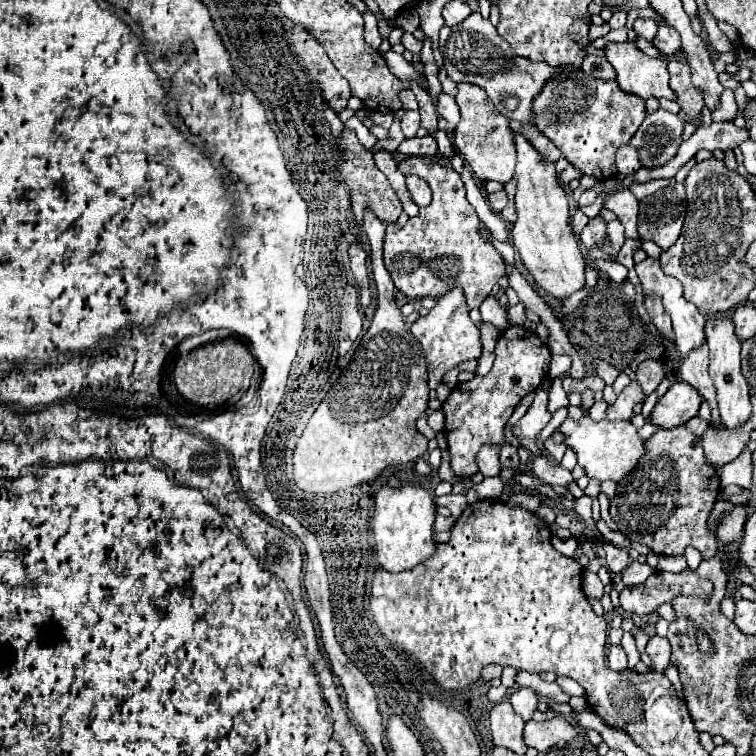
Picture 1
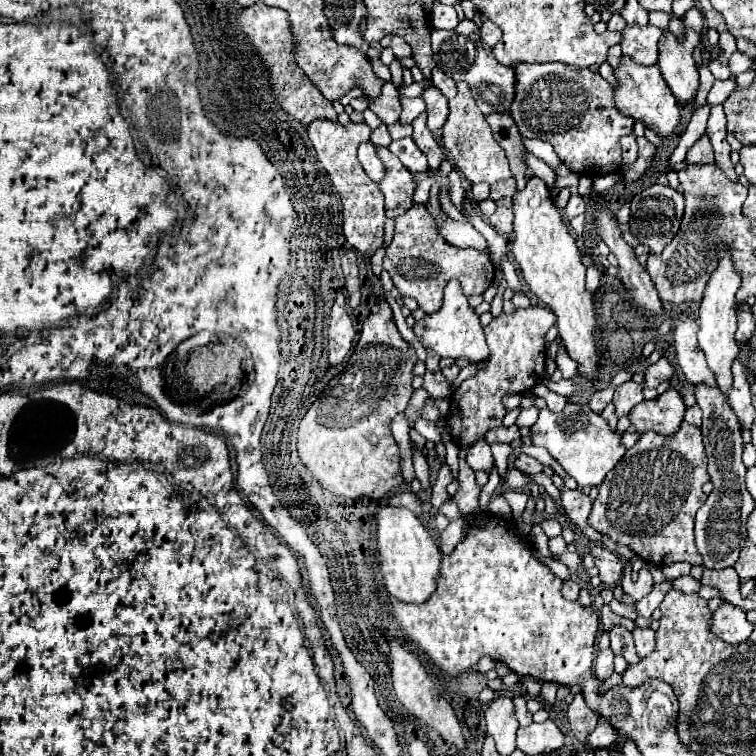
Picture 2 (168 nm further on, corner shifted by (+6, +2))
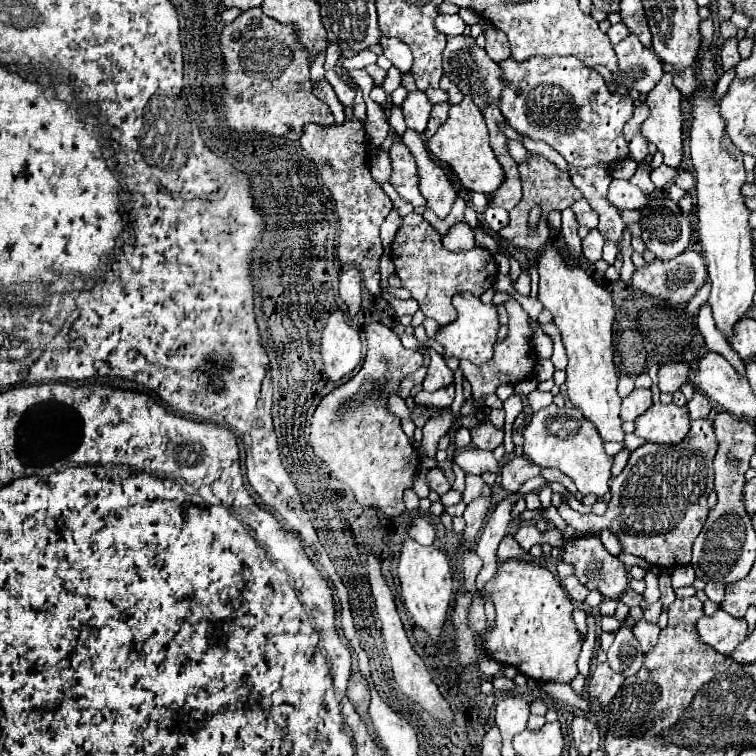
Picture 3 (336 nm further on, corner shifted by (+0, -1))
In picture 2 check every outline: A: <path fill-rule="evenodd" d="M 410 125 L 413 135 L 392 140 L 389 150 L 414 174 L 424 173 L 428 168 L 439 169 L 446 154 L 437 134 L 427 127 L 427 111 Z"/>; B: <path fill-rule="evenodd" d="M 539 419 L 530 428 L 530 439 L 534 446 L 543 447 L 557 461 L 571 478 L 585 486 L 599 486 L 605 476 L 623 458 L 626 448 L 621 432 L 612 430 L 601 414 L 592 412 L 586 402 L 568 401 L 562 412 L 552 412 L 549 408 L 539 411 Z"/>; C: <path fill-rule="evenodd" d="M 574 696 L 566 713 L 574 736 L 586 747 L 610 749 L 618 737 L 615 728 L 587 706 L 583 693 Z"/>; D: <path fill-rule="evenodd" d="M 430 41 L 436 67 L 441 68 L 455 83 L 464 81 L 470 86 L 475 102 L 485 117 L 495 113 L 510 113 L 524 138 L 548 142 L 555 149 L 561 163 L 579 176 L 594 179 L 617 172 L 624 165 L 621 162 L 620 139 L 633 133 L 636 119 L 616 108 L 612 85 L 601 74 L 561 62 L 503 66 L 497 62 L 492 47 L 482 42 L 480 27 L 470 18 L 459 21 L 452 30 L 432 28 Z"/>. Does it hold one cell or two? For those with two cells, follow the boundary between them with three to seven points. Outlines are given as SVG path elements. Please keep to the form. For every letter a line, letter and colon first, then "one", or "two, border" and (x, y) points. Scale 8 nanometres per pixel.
A: two, border (412, 136), (414, 143), (427, 158), (428, 167)
B: one
C: two, border (599, 716), (594, 728), (586, 736), (586, 745)
D: two, border (511, 67), (514, 69), (516, 83), (514, 98), (510, 104), (510, 113)

